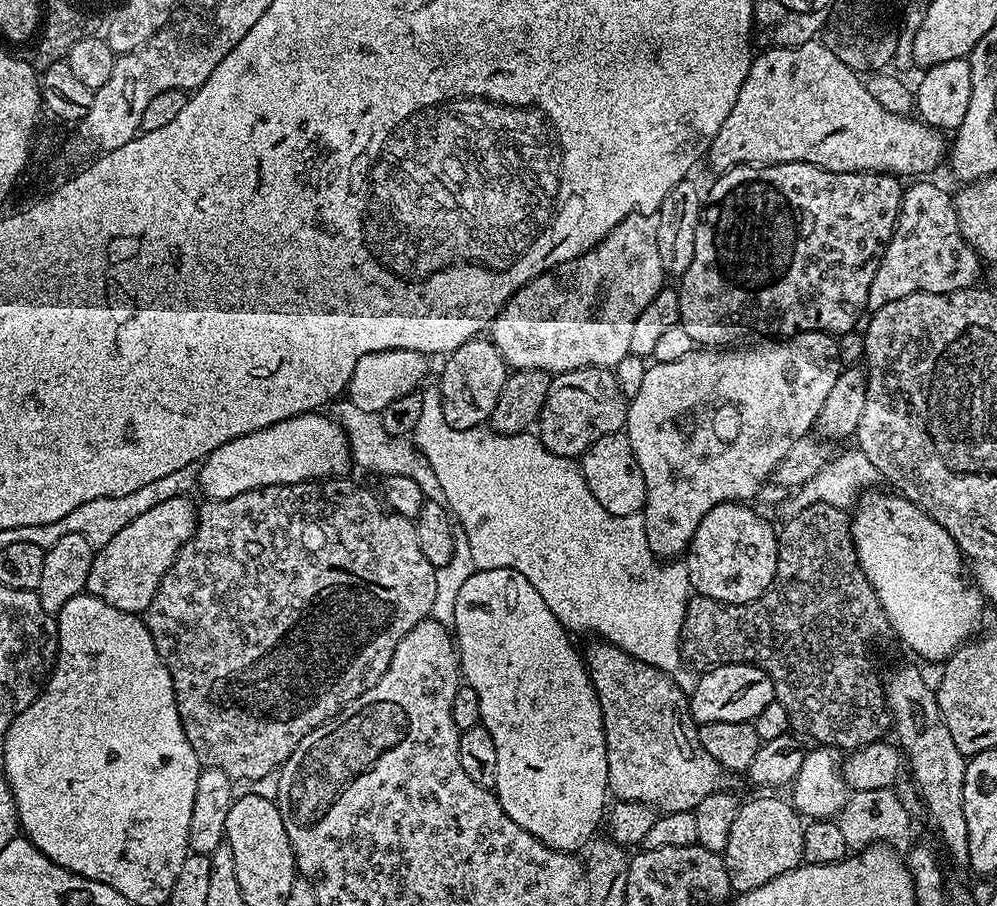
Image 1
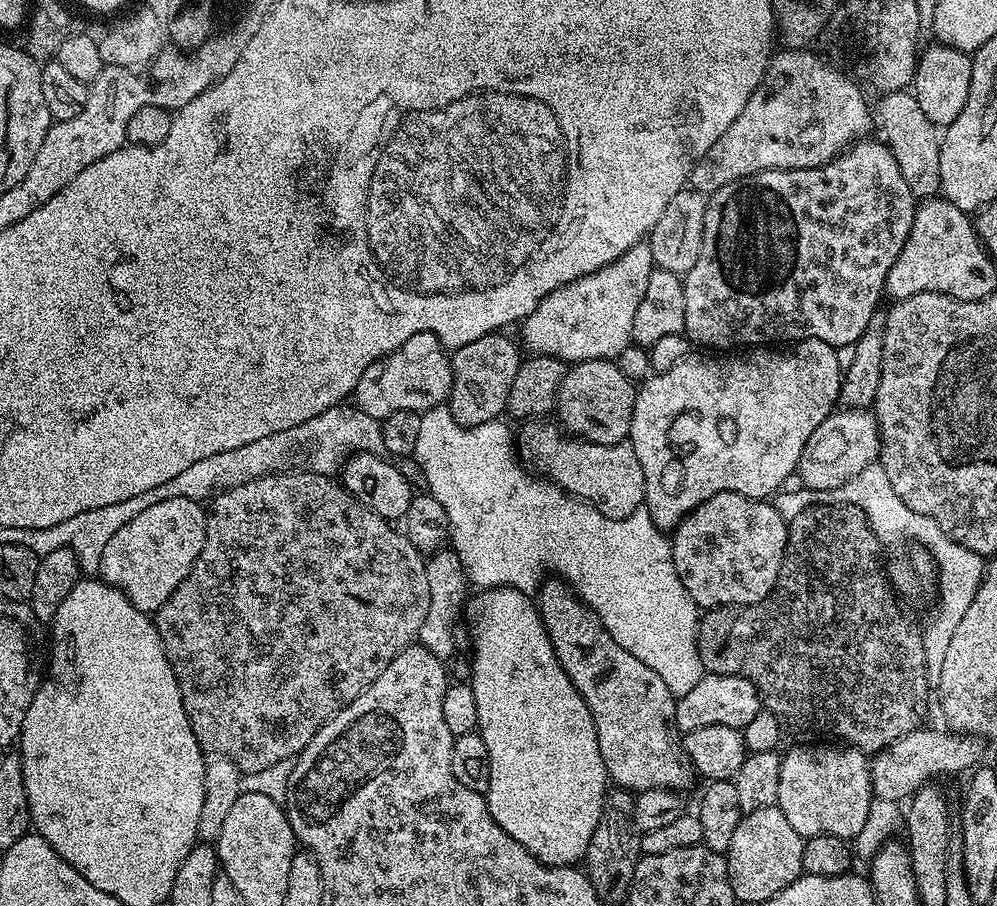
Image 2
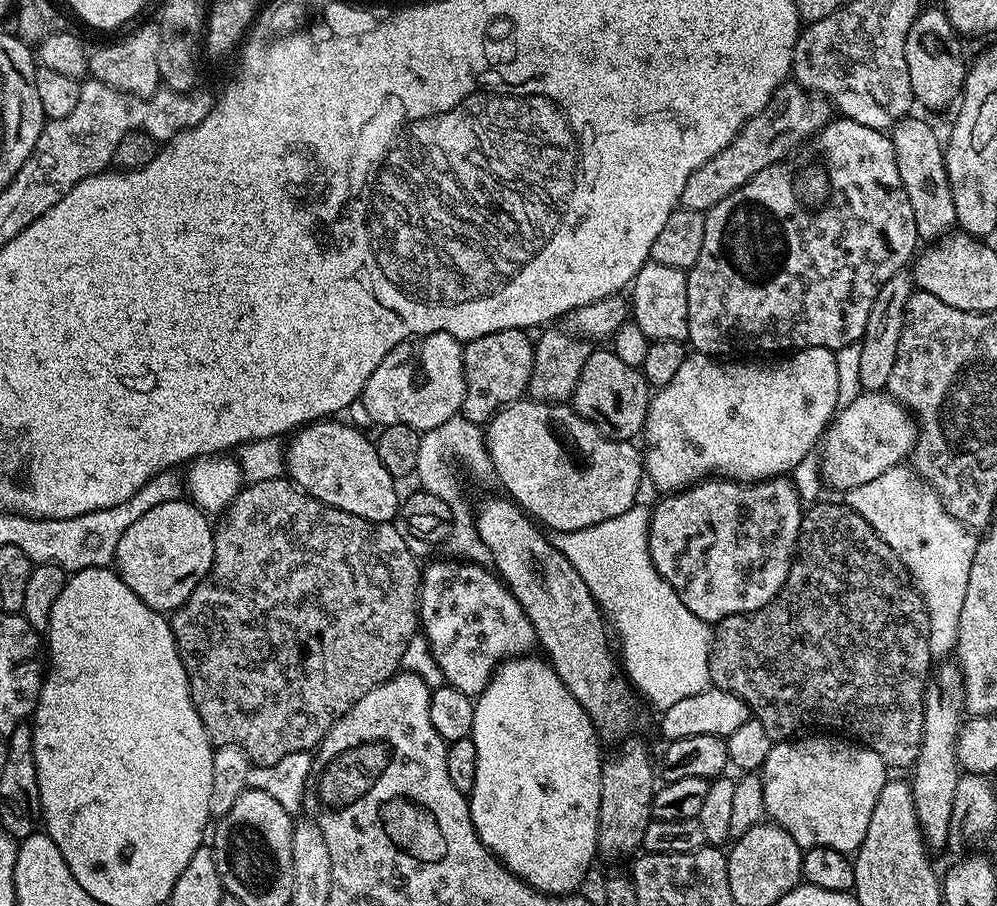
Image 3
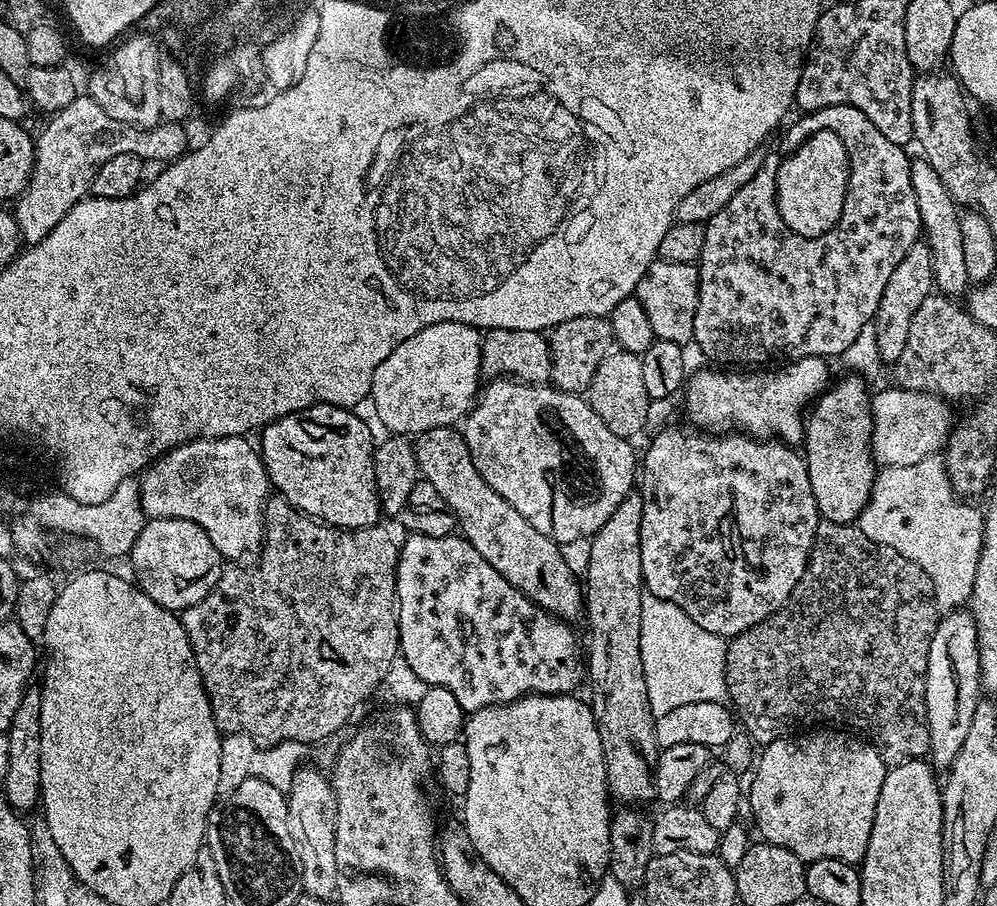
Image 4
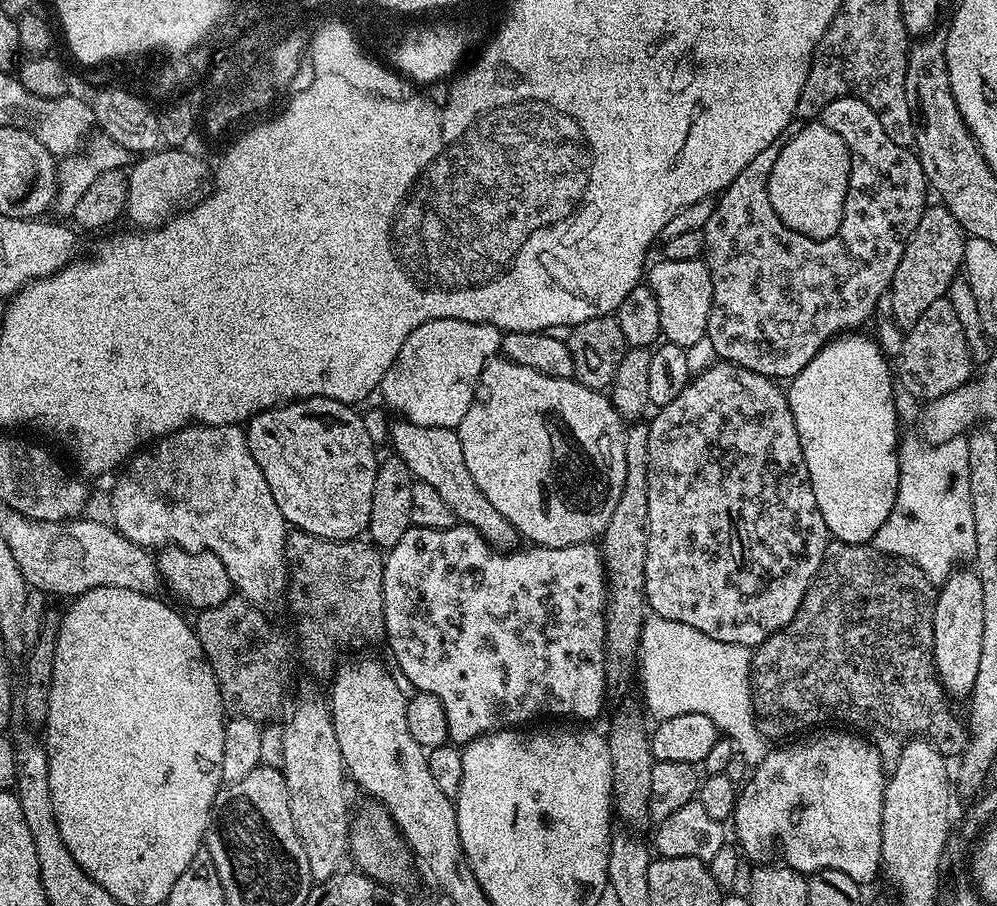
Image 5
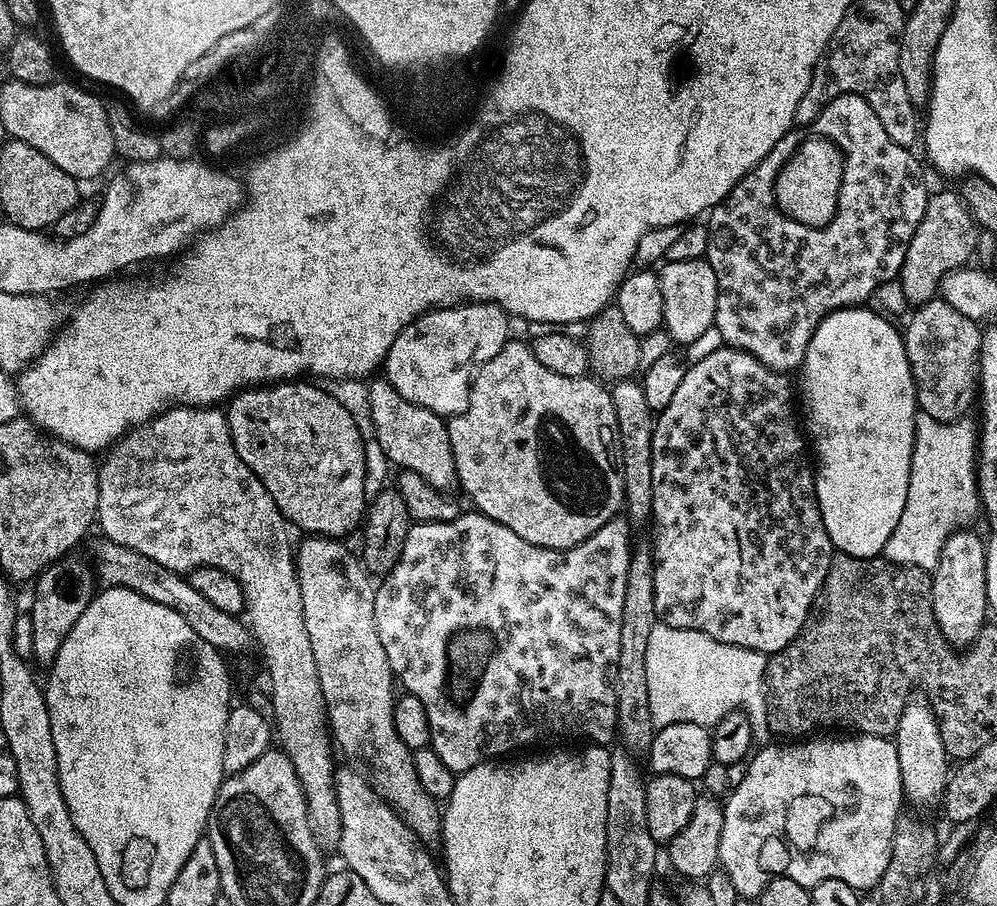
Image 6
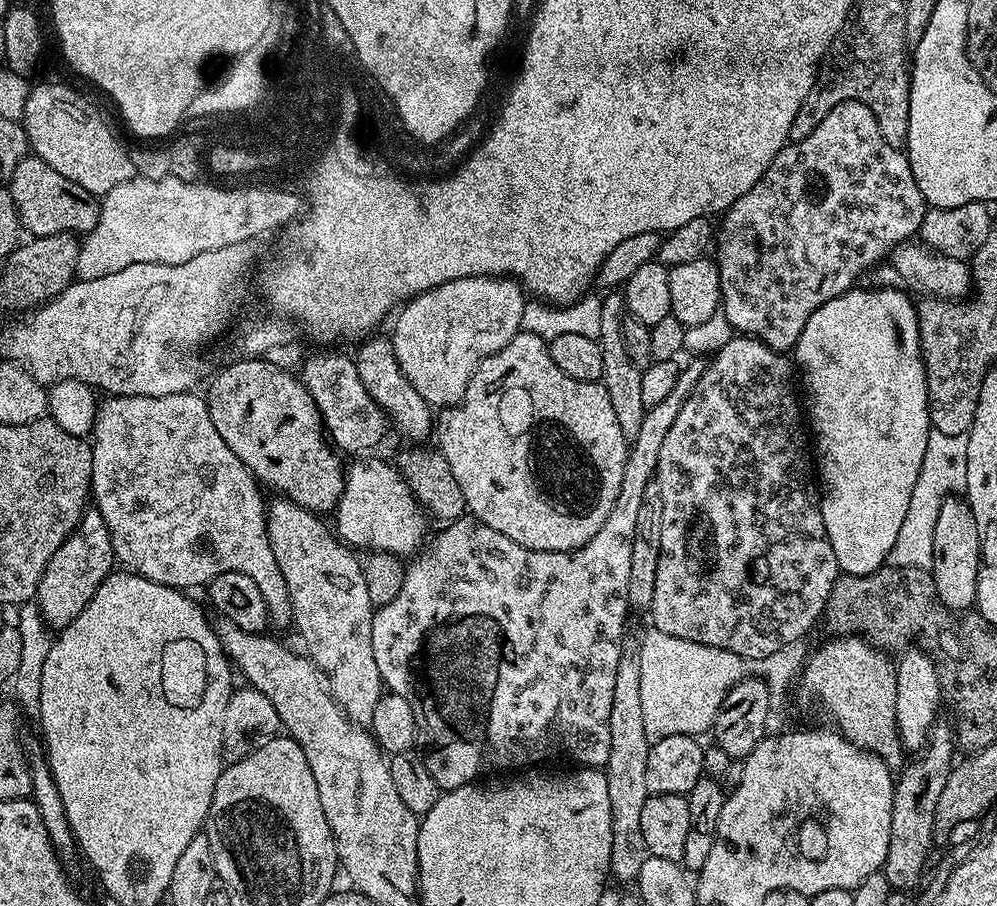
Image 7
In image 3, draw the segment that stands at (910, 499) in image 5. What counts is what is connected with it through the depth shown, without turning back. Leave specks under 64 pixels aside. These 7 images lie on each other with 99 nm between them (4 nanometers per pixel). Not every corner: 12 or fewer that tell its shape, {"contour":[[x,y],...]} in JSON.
{"contour":[[911,467],[847,489],[926,602],[977,533]]}

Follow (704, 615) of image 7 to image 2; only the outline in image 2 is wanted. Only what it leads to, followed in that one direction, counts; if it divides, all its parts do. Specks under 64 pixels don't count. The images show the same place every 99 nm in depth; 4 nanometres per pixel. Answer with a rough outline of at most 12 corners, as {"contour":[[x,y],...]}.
{"contour":[[719,492],[670,536],[701,609],[770,594],[788,520]]}

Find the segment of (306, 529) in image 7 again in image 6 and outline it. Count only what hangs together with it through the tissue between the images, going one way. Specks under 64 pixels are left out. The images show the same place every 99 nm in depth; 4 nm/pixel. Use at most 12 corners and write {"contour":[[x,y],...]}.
{"contour":[[336,538],[294,555],[331,739],[425,846],[442,808],[394,730],[376,588]]}

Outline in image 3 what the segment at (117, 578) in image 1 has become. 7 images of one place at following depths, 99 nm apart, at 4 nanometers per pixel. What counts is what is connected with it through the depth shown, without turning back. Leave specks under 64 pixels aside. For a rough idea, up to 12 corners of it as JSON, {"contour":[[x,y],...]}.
{"contour":[[191,499],[122,534],[122,582],[175,612],[214,562],[214,524]]}

